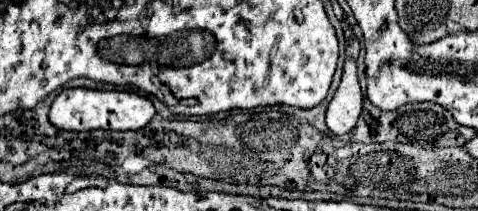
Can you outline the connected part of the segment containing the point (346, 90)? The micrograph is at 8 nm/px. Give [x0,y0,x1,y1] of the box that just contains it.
[326,66,362,130]

